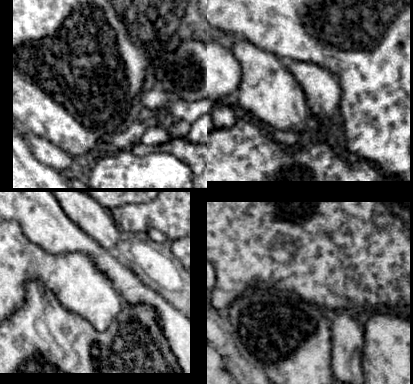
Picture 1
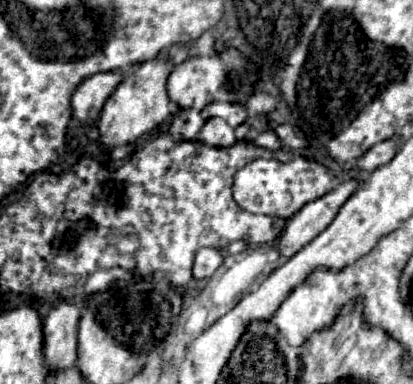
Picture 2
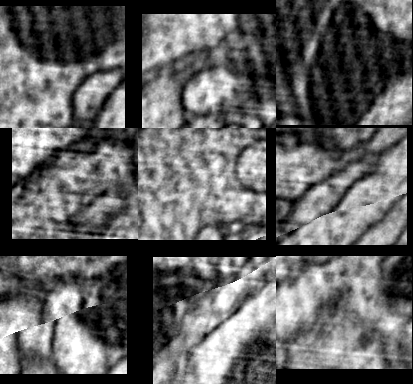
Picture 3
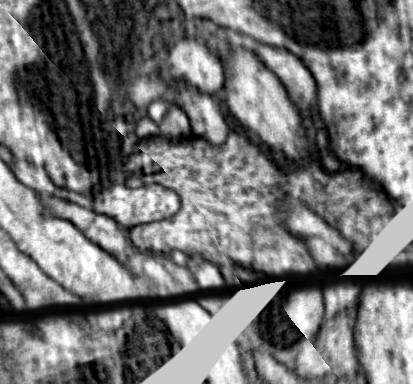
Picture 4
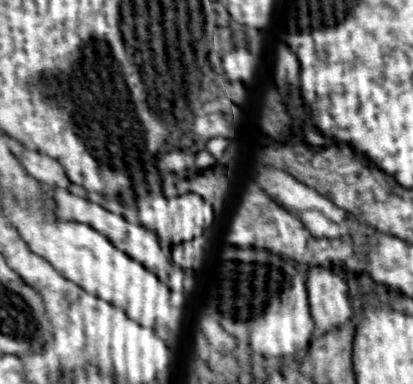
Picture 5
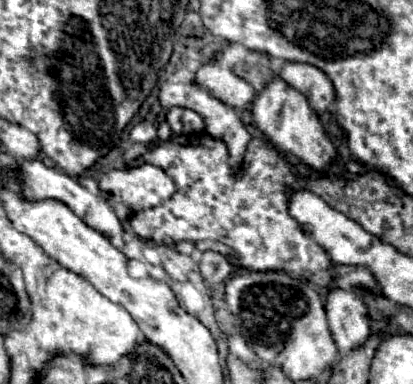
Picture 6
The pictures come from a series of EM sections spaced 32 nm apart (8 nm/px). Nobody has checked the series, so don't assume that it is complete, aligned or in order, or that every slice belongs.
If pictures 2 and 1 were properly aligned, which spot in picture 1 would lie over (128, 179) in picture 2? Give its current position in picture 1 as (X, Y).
(280, 167)

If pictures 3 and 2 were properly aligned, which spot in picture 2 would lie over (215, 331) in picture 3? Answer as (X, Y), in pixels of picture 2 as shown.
(213, 326)

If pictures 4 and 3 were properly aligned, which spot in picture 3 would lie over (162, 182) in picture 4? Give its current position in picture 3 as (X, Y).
(257, 139)

